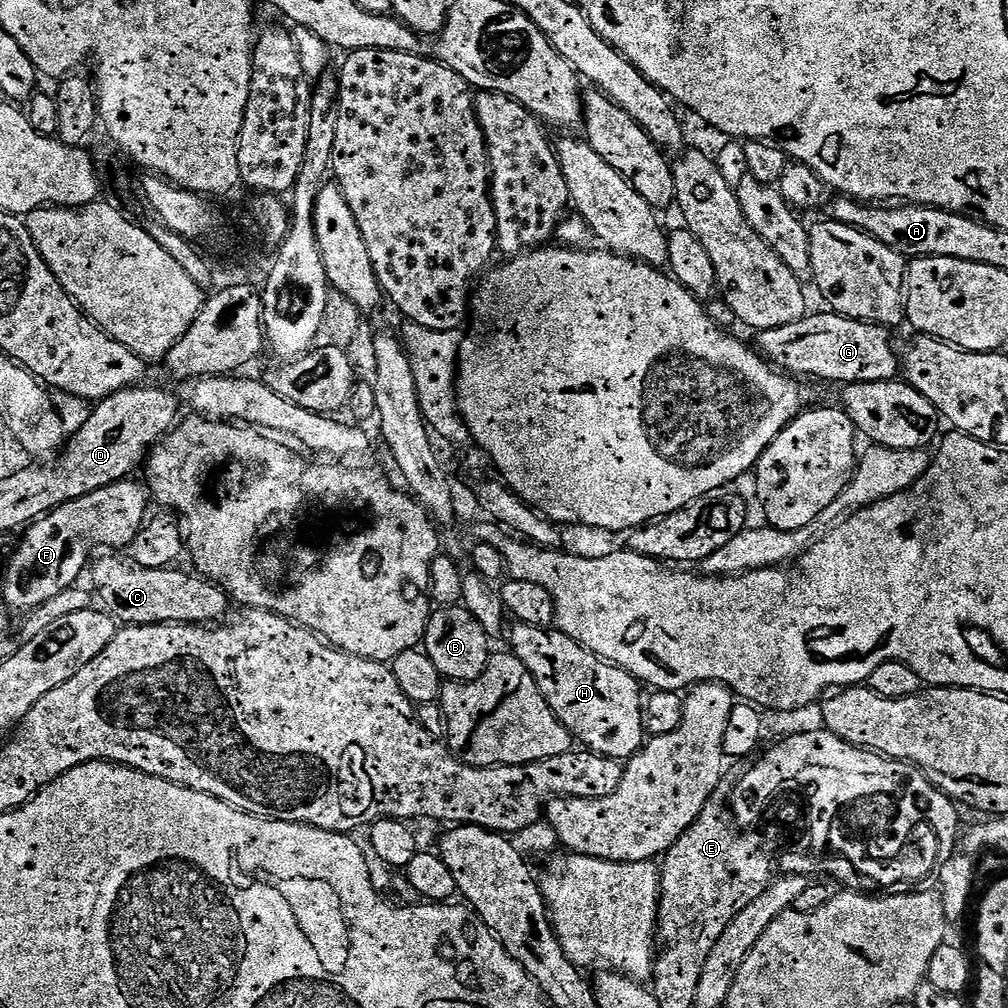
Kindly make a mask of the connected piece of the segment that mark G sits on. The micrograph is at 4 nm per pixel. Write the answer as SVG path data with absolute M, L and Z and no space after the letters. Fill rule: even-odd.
M831 310L823 311L813 316L805 314L786 326L760 332L755 347L779 371L796 378L817 376L820 380L833 380L839 386L897 379L902 360L892 349L887 327L851 320Z

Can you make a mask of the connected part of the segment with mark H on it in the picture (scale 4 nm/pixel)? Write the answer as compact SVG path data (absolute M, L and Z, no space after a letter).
M517 623L515 627L512 632L511 651L526 666L550 710L569 734L579 743L581 740L584 743L581 745L587 751L596 752L599 756L609 756L611 760L624 762L635 756L646 743L640 681L626 670L617 668L615 664L601 660L587 648L581 648L562 631L553 630L548 626L536 627L522 623Z

